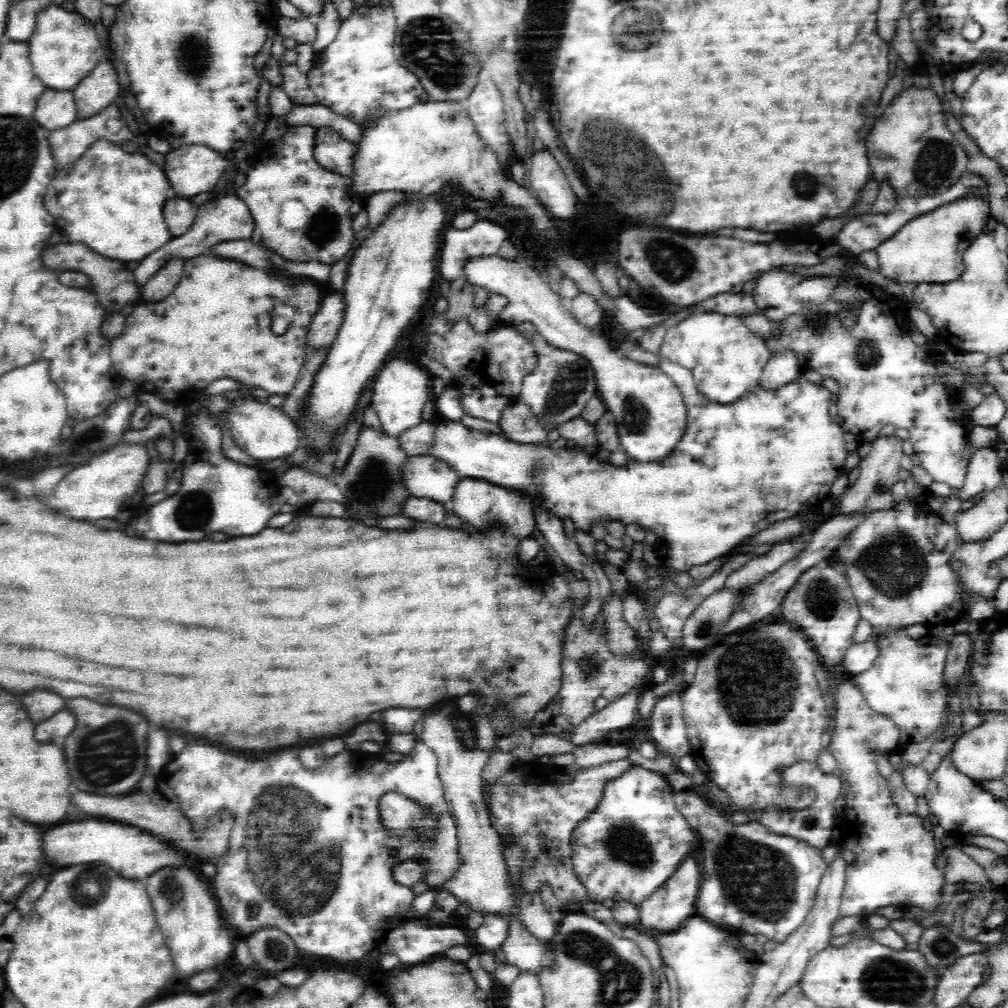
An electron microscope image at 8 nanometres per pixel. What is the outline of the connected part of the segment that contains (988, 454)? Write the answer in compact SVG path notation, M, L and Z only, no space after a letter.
M990 447L979 448L969 458L963 487L959 490L961 501L969 500L974 494L992 492L1002 484L1002 473L996 463L997 452Z

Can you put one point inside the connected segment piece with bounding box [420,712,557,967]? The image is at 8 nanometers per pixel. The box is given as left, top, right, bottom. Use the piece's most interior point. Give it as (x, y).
(482, 880)

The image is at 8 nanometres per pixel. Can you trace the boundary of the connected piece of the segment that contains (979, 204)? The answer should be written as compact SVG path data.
M977 194L952 201L932 212L915 217L892 238L875 248L877 271L898 284L946 284L962 276L963 254L973 240L986 228L991 216L989 202Z

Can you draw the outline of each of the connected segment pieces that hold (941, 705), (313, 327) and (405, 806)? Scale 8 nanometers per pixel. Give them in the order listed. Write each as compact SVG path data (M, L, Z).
M902 628L878 636L876 647L879 652L872 667L851 679L874 713L884 714L898 727L901 747L924 742L940 726L944 730L942 738L958 734L962 724L960 694L954 692L950 696L944 688L944 662L949 645L932 633L913 640Z
M342 291L325 292L318 312L308 326L307 344L310 347L330 347L343 323L345 303Z
M386 792L381 796L380 813L381 823L393 836L410 833L411 829L416 829L421 836L435 836L435 815L424 814L423 807L399 792Z

